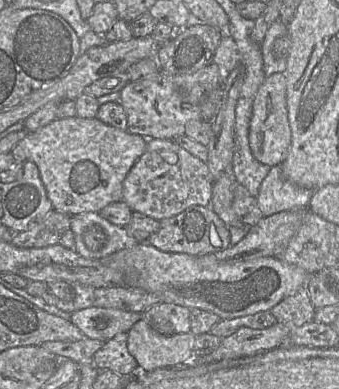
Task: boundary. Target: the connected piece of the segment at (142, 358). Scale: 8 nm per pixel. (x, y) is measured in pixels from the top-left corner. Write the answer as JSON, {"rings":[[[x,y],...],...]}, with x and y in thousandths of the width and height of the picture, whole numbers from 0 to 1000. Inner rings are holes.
{"rings":[[[422,820],[375,853],[378,902],[404,928],[413,956],[504,946],[560,933],[575,861],[490,864],[460,853]]]}

